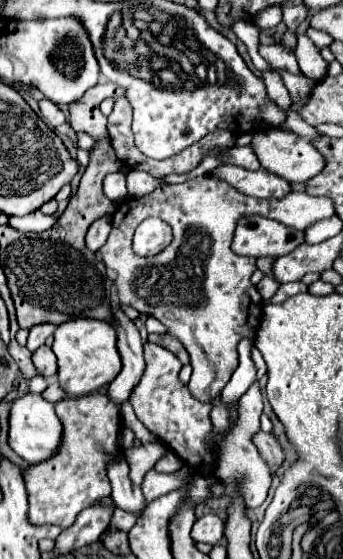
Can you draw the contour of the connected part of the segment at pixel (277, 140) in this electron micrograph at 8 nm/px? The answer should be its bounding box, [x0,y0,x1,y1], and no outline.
[253,130,325,182]

